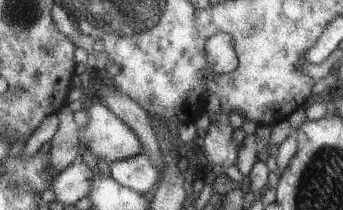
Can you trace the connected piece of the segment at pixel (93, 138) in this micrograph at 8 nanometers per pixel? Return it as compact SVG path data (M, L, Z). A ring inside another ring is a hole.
M102 102L87 109L87 123L78 127L77 145L81 145L105 163L131 158L141 153L141 143L127 125L123 125Z

